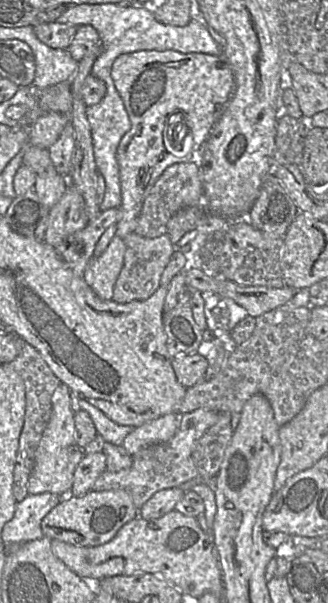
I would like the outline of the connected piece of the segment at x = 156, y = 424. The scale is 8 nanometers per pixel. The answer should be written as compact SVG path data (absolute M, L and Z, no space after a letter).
M170 413L150 420L129 433L123 443L123 448L130 455L157 443L169 441L179 427L179 418L183 414Z

